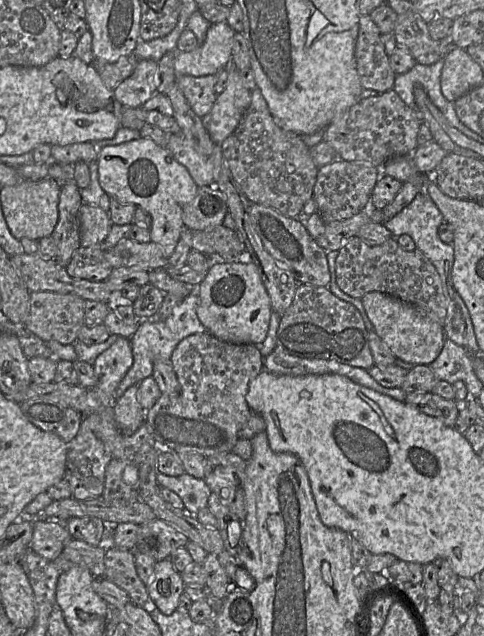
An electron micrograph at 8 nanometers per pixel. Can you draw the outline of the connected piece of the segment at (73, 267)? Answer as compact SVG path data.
M102 245L80 246L66 265L69 276L93 282L105 281L113 268L104 258Z

